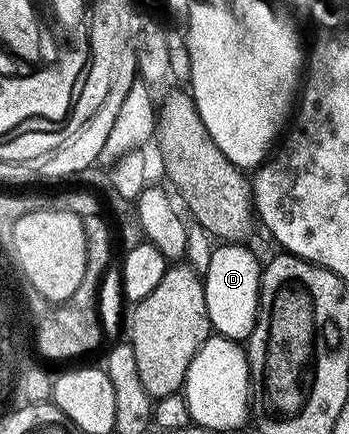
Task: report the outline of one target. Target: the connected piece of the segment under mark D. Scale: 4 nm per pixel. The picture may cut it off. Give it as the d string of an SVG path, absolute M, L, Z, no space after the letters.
M218 243L211 254L211 262L207 272L203 275L205 283L205 301L207 302L207 314L212 331L219 336L225 336L228 340L244 342L248 340L251 330L257 321L257 303L261 297L261 270L262 261L257 261L257 256L251 249L245 248L244 243L227 244Z

